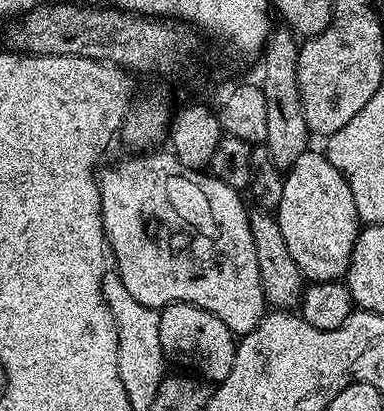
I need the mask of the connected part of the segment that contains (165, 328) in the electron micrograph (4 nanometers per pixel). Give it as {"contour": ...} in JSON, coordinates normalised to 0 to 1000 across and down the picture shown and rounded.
{"contour":[[[445,737],[414,757],[414,779],[427,866],[445,871],[448,864],[477,891],[469,895],[505,908],[549,937],[581,932],[586,917],[596,917],[617,825],[573,776],[555,771],[555,762],[490,737]]]}

